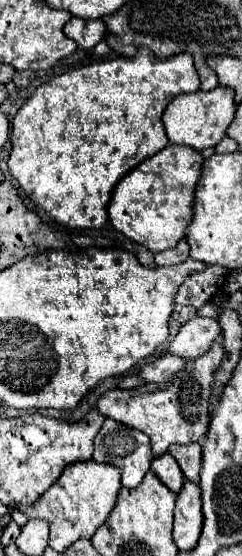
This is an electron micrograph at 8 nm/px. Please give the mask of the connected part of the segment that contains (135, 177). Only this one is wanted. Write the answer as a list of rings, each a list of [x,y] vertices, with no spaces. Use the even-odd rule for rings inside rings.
[[[167,144],[161,152],[153,154],[119,180],[109,202],[111,224],[151,252],[173,248],[181,238],[185,238],[185,230],[193,220],[195,188],[201,178],[203,162],[201,152],[187,146]],[[157,178],[161,184],[155,184]]]

